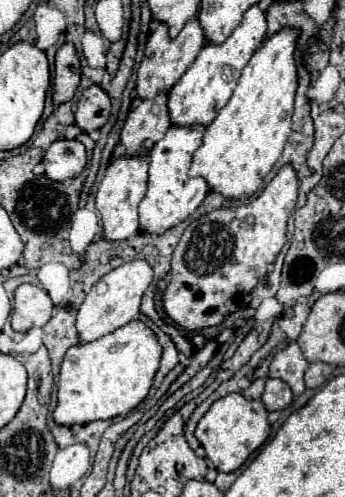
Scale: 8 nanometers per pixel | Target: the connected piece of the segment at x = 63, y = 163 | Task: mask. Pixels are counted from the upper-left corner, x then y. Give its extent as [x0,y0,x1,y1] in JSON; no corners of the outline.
[42,140,86,180]

